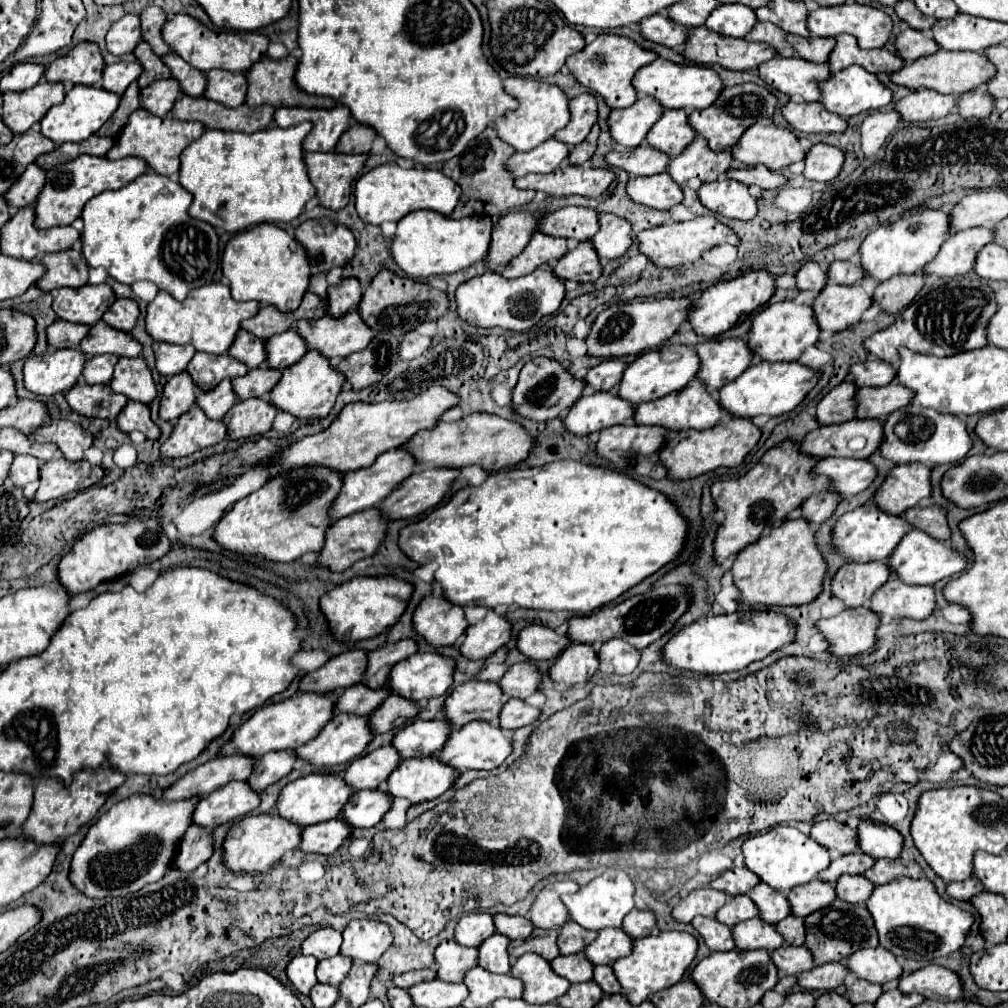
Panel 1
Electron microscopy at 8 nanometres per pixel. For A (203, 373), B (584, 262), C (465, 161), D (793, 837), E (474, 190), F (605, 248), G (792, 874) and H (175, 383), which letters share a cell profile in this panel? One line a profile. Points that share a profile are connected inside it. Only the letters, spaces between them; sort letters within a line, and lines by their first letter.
A
B
C E
D G
F
H

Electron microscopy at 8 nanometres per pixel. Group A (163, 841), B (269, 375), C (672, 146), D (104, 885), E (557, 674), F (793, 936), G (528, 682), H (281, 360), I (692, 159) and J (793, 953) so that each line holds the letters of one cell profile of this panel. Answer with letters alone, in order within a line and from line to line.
A D
B
C
E
F
G
H
I
J

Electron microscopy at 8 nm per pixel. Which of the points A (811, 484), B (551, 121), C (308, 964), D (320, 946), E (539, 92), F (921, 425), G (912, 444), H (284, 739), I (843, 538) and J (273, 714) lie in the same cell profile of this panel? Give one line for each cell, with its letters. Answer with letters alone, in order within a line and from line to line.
A
B E
C
D
F G
H J
I

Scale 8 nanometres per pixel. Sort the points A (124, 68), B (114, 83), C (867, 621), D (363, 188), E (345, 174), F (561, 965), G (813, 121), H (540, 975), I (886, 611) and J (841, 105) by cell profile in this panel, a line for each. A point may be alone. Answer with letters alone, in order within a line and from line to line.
A B
C
D
E
F
G
H
I
J

